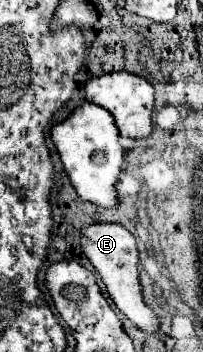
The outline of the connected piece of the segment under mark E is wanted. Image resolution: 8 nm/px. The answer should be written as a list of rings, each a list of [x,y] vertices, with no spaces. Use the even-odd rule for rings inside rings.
[[[110,222],[90,224],[90,226],[82,228],[80,250],[90,260],[90,264],[96,268],[96,272],[100,274],[116,308],[128,320],[132,320],[140,330],[144,330],[148,334],[158,334],[158,318],[154,316],[152,308],[148,308],[146,302],[142,300],[142,288],[138,284],[140,268],[138,268],[138,250],[136,250],[134,236],[122,224],[110,224]]]

